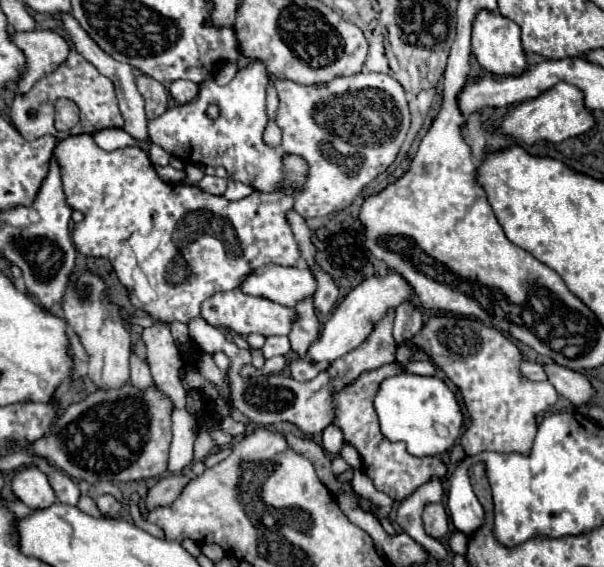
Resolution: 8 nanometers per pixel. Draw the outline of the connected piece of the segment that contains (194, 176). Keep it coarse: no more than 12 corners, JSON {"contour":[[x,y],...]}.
{"contour":[[199,164],[187,166],[187,184],[197,184],[205,176]]}

